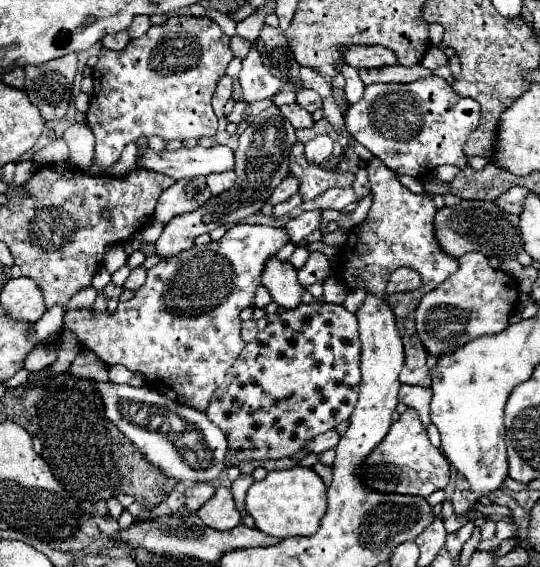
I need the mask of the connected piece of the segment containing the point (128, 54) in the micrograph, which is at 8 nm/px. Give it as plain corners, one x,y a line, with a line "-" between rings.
170,16
160,26
150,26
150,30
130,40
120,52
102,50
98,64
94,66
94,92
90,110
86,114
86,126
96,138
94,166
88,174
98,176
110,170
110,166
120,158
128,142
138,142
138,138
160,136
164,140
188,140
188,138
214,138
218,128
218,118
212,110
212,94
218,80
224,76
228,62
234,58
228,46
228,36
220,26
208,16

